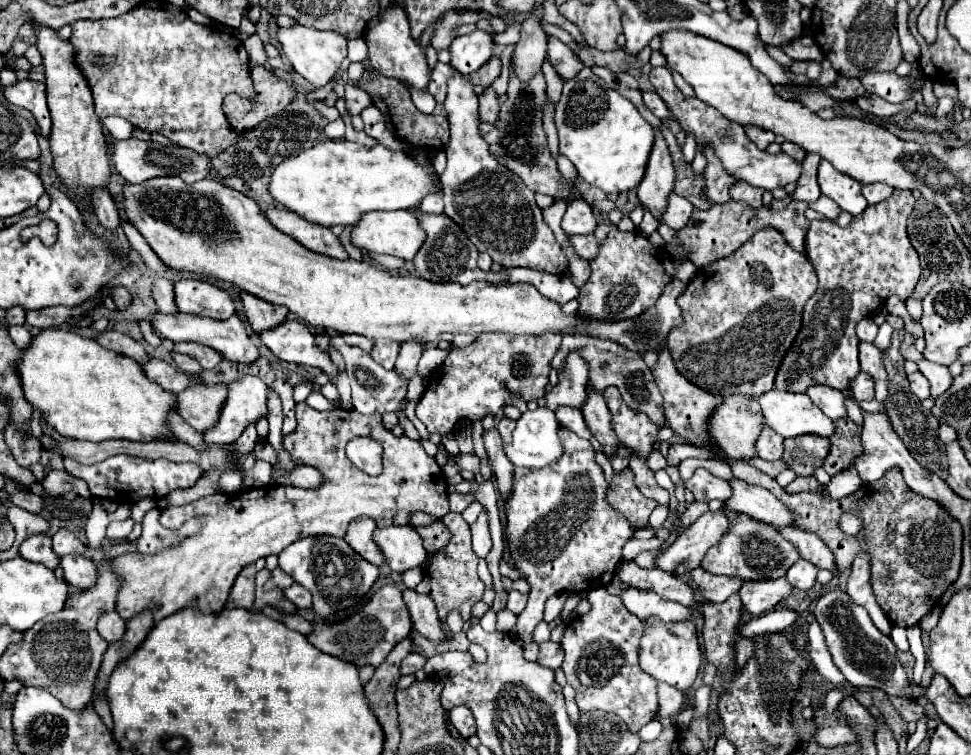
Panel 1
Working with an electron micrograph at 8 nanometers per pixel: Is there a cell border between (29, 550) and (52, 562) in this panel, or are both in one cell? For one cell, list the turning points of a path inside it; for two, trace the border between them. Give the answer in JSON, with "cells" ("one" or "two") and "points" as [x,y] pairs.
{"cells":"one","points":[[41,557]]}

